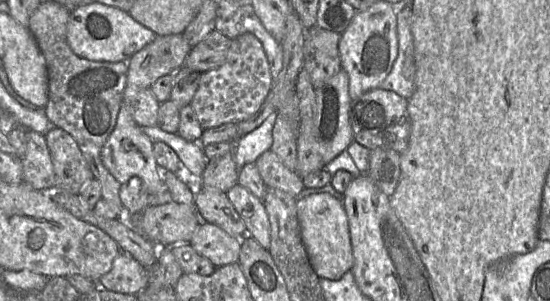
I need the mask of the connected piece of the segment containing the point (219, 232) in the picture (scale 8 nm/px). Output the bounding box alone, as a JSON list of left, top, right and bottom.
[189,221,240,267]

